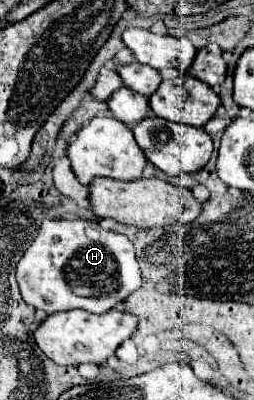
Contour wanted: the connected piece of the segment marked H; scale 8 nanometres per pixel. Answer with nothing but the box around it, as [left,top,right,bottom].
[16,220,134,314]

